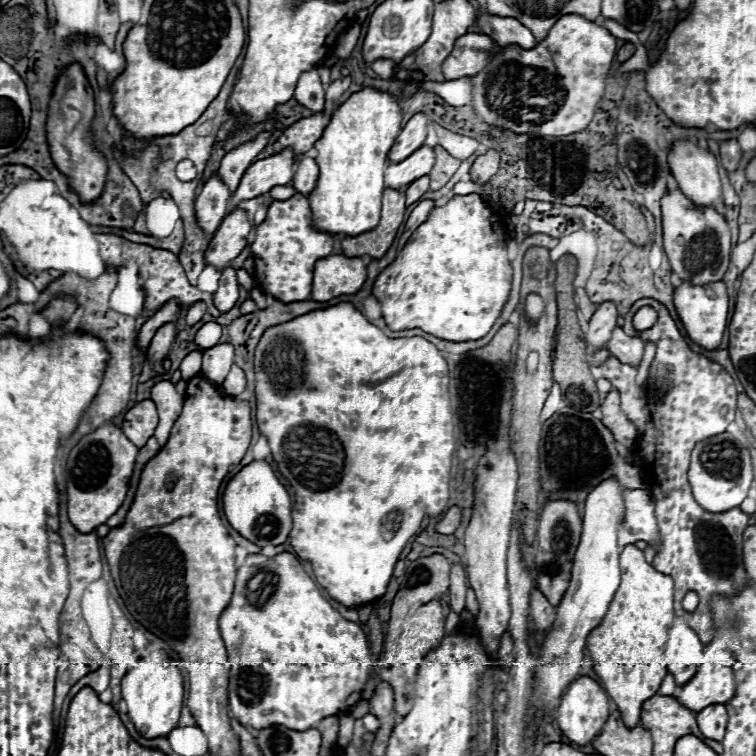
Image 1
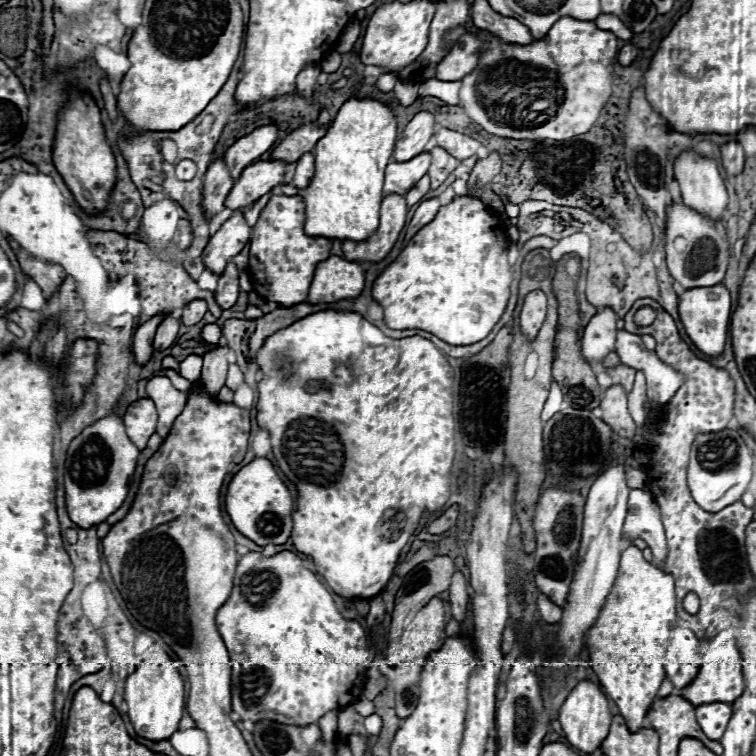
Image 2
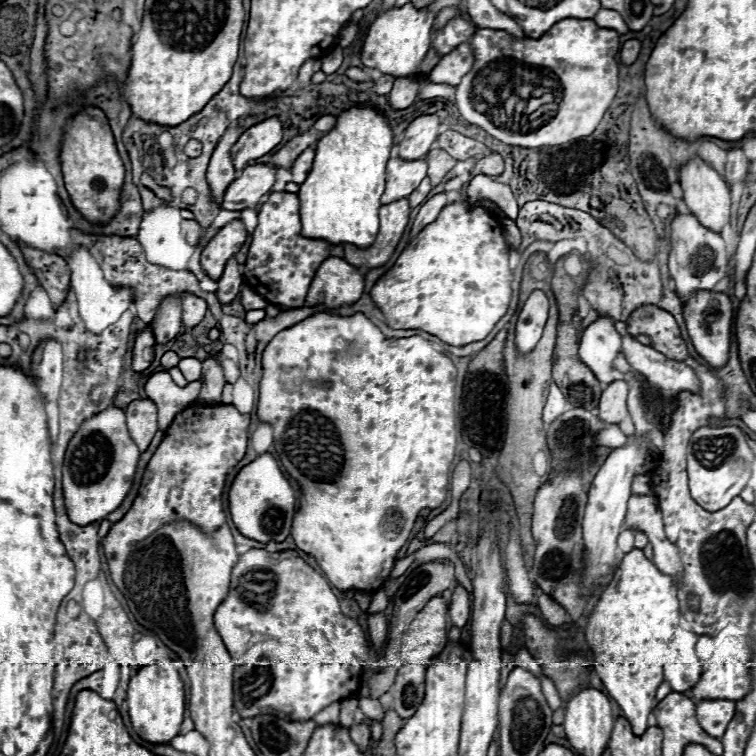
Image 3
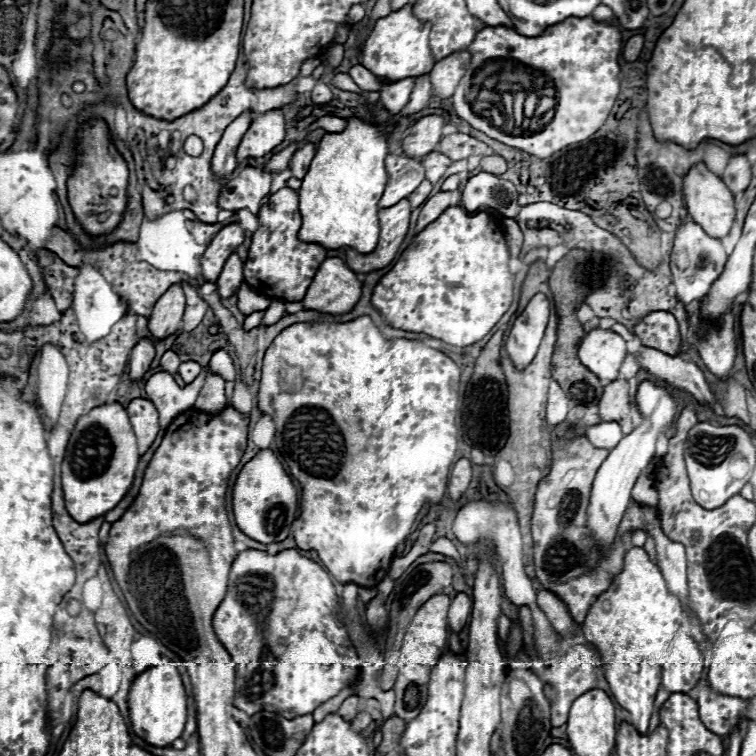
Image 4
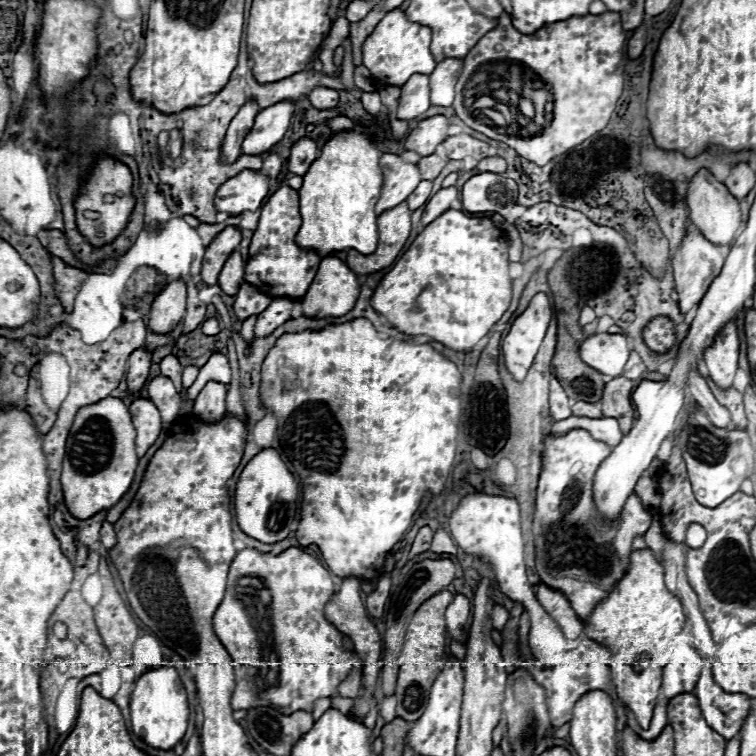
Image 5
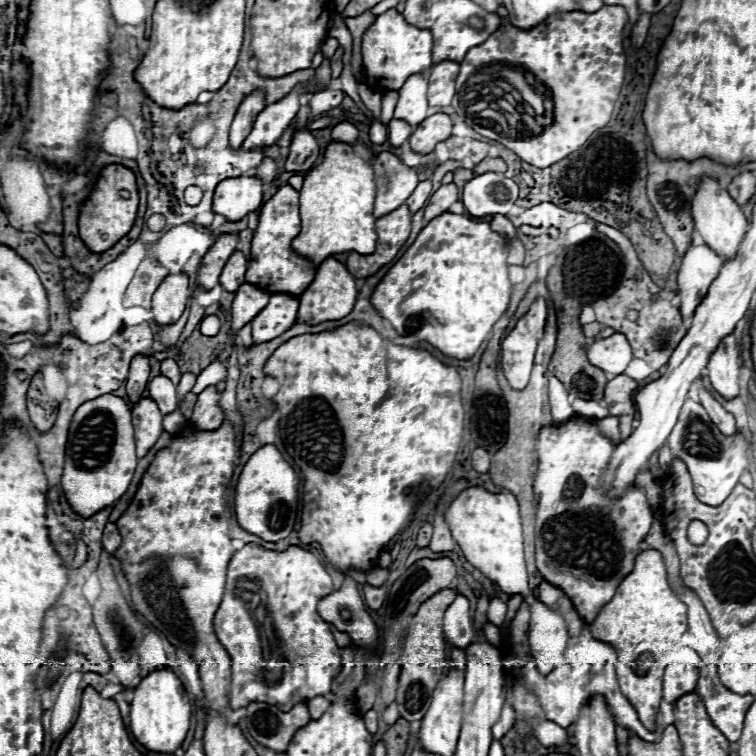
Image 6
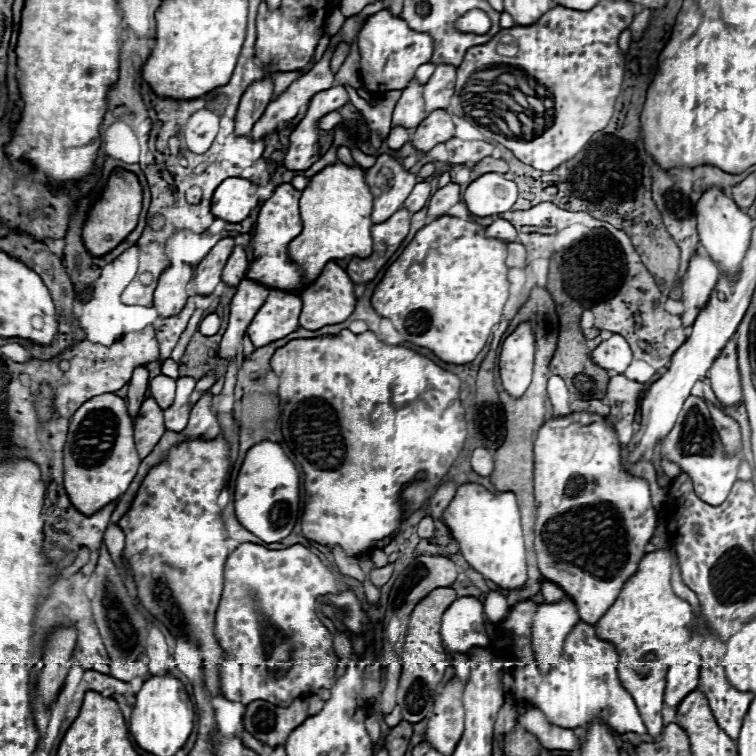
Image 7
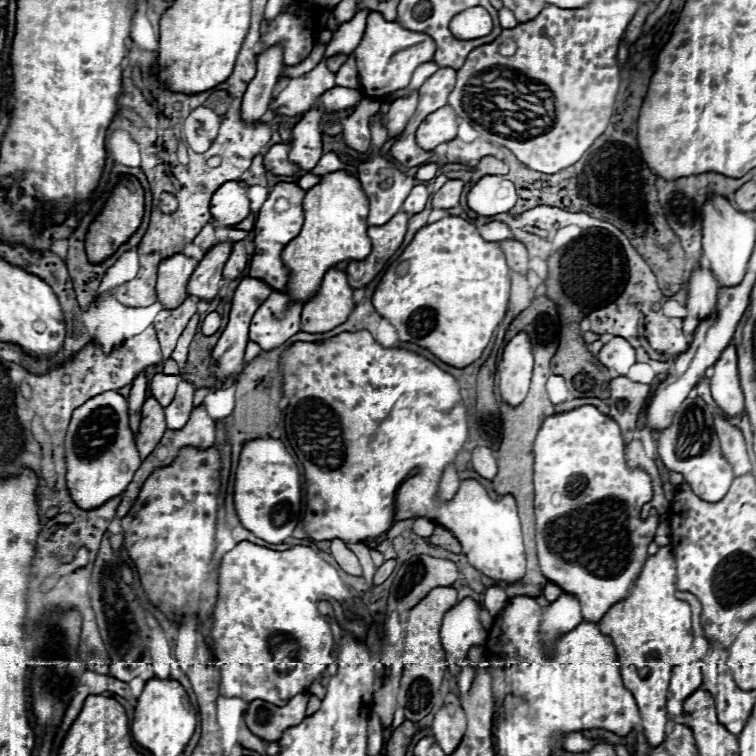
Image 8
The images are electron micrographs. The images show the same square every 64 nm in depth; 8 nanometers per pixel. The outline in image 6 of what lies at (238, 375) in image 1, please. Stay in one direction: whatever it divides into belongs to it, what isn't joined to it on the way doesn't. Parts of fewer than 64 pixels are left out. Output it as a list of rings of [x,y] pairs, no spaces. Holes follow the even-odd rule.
[[[212,362],[206,368],[206,388],[218,384],[220,380],[226,380],[226,366],[222,362]],[[156,376],[148,382],[148,394],[158,404],[162,414],[170,414],[176,408],[176,388],[166,376]]]

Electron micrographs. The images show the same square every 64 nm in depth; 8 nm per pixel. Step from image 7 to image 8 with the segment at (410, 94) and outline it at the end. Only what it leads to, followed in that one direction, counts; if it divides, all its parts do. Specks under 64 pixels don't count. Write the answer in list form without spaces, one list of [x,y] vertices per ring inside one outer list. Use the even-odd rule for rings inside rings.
[[[414,92],[410,98],[398,98],[398,100],[394,100],[390,104],[390,110],[386,114],[378,114],[376,116],[378,120],[384,122],[384,126],[388,130],[388,138],[394,138],[394,136],[398,136],[404,130],[408,118],[416,110],[416,104],[418,104],[418,92]]]

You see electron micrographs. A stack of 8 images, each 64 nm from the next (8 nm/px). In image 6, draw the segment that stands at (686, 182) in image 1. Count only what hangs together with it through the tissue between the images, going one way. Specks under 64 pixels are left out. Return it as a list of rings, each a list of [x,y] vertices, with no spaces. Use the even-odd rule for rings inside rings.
[[[702,178],[702,182],[698,184],[696,196],[692,200],[692,218],[694,218],[698,234],[720,258],[724,258],[724,262],[736,258],[736,252],[744,240],[744,234],[750,228],[750,222],[746,220],[740,206],[732,200],[732,196],[716,180]]]

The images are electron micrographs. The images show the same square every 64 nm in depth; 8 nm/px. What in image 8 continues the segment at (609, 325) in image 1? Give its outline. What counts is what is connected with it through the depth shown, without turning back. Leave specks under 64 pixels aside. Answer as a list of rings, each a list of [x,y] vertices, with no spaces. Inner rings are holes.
[[[614,336],[608,344],[604,344],[604,348],[598,354],[598,360],[606,368],[614,368],[620,376],[626,376],[630,366],[636,364],[636,350],[628,344],[628,340]]]

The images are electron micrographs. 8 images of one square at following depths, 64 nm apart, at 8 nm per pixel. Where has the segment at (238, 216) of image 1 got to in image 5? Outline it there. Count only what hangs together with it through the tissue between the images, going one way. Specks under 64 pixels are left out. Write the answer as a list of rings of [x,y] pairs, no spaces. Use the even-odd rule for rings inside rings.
[[[224,228],[212,240],[212,244],[206,248],[204,262],[202,262],[202,272],[200,272],[202,282],[206,286],[218,284],[220,270],[222,270],[224,262],[228,260],[228,256],[236,250],[238,244],[240,244],[240,230],[238,228]]]

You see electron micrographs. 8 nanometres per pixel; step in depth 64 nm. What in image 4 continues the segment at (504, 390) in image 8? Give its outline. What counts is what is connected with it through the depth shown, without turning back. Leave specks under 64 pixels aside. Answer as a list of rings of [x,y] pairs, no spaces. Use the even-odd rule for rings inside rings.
[[[538,292],[526,306],[526,310],[514,320],[510,336],[506,338],[506,352],[516,370],[524,370],[538,352],[550,316],[548,298]]]

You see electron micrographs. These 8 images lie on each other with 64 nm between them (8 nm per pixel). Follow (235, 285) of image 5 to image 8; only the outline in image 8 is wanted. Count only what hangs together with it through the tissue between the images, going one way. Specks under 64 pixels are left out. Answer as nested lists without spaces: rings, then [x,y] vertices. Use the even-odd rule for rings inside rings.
[[[234,242],[232,244],[232,254],[224,266],[224,278],[226,280],[234,280],[240,276],[240,272],[246,268],[246,262],[248,262],[248,254],[246,254],[246,246],[244,242]]]

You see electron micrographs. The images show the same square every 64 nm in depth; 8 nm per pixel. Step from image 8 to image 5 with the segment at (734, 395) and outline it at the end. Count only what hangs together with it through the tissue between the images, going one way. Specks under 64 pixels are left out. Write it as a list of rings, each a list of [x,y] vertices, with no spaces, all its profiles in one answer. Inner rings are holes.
[[[734,322],[716,336],[714,344],[704,352],[704,360],[714,384],[722,390],[732,388],[732,380],[738,370],[738,334]]]

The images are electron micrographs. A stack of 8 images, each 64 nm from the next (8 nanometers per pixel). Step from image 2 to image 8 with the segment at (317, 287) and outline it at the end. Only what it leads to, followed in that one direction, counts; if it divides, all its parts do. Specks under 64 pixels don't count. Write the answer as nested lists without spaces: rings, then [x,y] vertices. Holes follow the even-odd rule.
[[[330,268],[324,274],[320,292],[302,308],[302,332],[322,334],[330,332],[348,320],[354,310],[352,288],[344,272]]]

